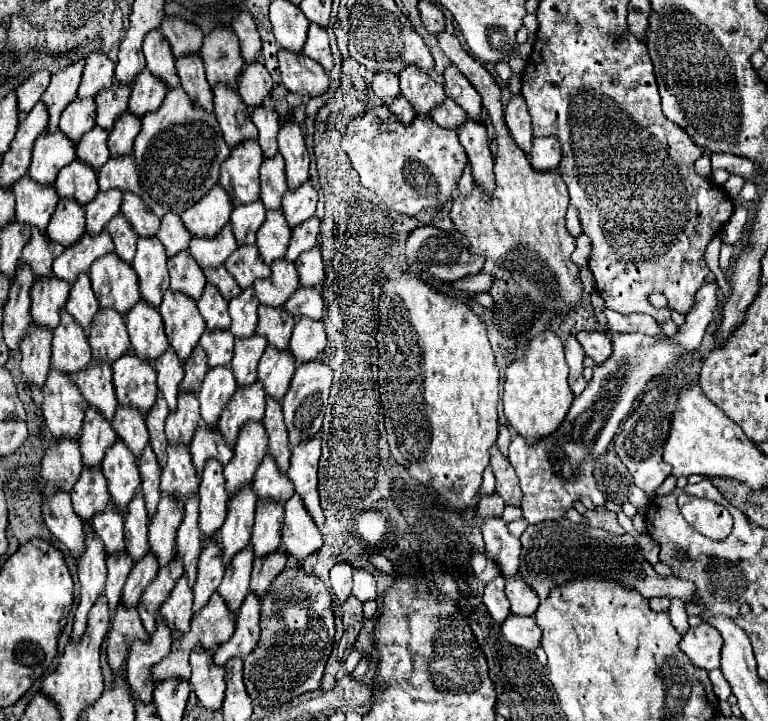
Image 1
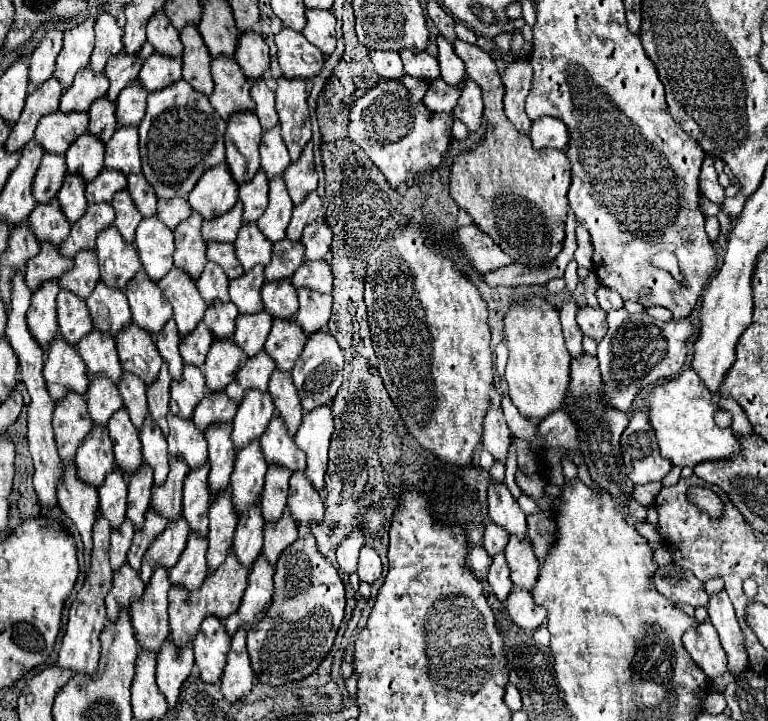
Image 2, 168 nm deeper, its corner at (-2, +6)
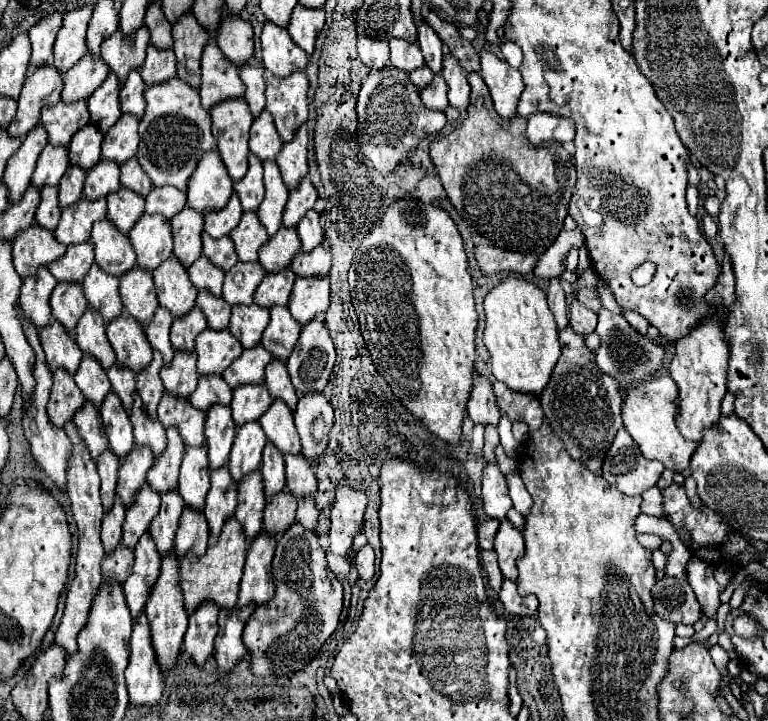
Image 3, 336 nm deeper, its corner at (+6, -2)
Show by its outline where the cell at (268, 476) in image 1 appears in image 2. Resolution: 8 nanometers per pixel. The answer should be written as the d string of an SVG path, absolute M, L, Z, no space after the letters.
M275 417L265 435L259 439L263 457L269 465L281 465L287 467L291 473L305 469L305 455L301 455L295 441L287 435L287 429L279 417Z

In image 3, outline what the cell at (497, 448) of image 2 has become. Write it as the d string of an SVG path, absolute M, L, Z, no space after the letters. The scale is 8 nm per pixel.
M475 375L467 401L467 413L473 423L483 423L485 427L499 423L499 407L497 397L493 395L493 383L485 375Z

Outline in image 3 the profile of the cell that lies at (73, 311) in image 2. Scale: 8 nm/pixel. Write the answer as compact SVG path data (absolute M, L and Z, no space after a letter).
M59 283L51 295L51 309L55 319L67 329L67 333L73 333L79 317L87 309L85 293L81 291L81 287L77 287L77 283Z

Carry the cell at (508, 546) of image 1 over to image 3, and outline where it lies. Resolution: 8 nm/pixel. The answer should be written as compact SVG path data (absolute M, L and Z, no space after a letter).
M487 463L483 469L483 509L487 517L503 521L513 507L505 475L497 463Z

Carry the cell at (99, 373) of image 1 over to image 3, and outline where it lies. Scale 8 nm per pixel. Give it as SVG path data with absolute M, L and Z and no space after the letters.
M87 307L87 311L81 315L75 327L75 341L83 353L95 357L105 369L109 369L117 361L115 351L105 335L103 315L93 307Z

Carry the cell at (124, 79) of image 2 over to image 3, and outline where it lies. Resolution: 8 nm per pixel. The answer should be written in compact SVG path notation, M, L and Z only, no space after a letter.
M143 25L131 37L123 37L115 31L113 37L101 43L101 59L119 77L119 85L125 83L129 71L139 69L145 59L145 49L149 45L149 29Z

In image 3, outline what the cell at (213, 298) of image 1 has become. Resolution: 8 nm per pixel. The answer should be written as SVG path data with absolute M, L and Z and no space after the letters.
M201 255L189 269L189 279L197 289L209 289L213 295L221 295L221 287L223 287L223 271L209 263L209 259L205 259L205 255Z

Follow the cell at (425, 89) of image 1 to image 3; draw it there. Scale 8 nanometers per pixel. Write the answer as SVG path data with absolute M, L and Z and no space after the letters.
M391 39L389 45L391 45L391 63L399 69L411 73L413 69L425 63L417 43L405 43L403 39Z

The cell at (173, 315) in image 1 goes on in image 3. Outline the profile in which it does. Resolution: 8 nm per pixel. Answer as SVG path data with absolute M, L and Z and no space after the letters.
M169 257L161 267L153 271L157 295L161 307L167 307L175 317L189 313L195 307L197 289L187 277L187 269L179 263L179 259Z

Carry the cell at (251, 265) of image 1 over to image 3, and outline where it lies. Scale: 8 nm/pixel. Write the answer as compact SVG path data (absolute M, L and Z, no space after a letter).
M247 211L229 237L235 243L239 261L257 261L259 247L269 239L269 235L265 235L265 227L261 227L261 221L257 219L257 211Z

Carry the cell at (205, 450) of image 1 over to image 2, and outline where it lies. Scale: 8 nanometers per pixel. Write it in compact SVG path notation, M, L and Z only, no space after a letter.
M221 391L219 395L205 395L205 399L197 405L193 413L193 423L197 425L199 431L207 431L207 427L217 425L217 423L231 423L233 415L237 411L237 405Z

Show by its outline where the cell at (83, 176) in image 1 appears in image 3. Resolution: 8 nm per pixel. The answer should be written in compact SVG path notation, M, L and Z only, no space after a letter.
M87 123L73 135L69 143L71 163L89 171L101 159L101 143L103 143L103 133L93 123Z

